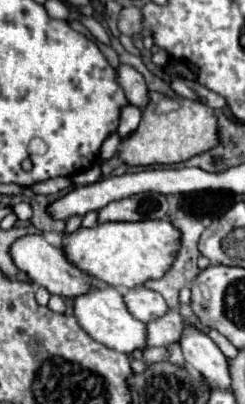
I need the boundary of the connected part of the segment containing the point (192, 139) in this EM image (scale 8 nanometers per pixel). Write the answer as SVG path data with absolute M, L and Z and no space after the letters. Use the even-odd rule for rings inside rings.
M176 97L174 99L174 109L172 111L158 111L158 99L154 99L142 113L142 121L138 131L134 131L128 139L122 141L120 145L120 159L126 165L174 165L174 163L184 163L200 153L206 153L220 145L218 137L218 121L214 115L214 109Z

